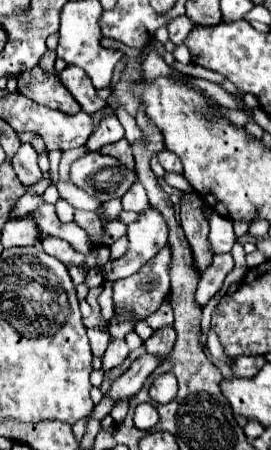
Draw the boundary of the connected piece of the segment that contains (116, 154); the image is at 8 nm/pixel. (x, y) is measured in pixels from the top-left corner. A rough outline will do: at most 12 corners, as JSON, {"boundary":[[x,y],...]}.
{"boundary":[[126,139],[106,145],[100,153],[118,159],[134,171],[134,157]]}

